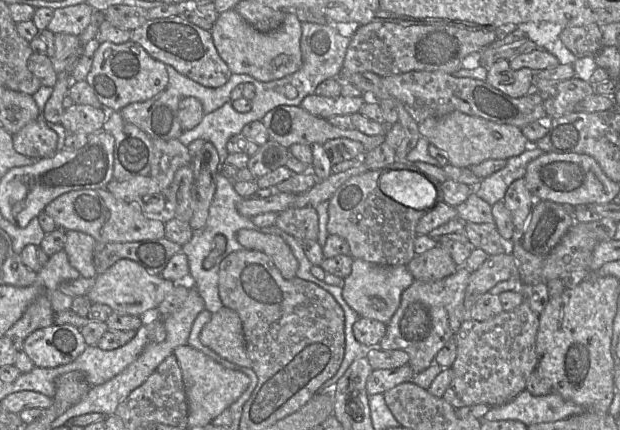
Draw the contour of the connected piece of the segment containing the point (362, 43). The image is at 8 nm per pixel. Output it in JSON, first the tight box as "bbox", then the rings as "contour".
{"bbox":[342,18,498,77],"contour":[[[442,18],[380,19],[359,26],[350,39],[342,75],[372,72],[380,77],[410,71],[441,71],[454,74],[463,59],[484,50],[498,39],[495,29],[469,29],[450,25]]]}

